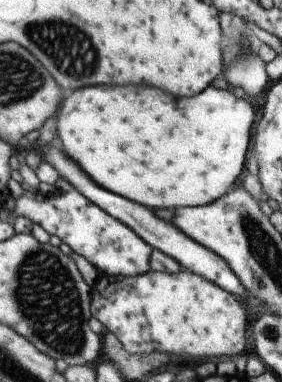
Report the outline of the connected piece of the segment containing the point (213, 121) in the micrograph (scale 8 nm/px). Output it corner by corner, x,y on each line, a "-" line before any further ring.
98,85
72,91
62,101
55,120
64,155
76,161
96,185
154,210
204,205
224,195
230,185
240,182
246,172
244,163
254,111
248,99
236,97
230,88
208,87
194,97
176,99
144,85

